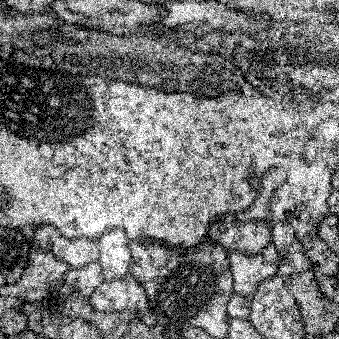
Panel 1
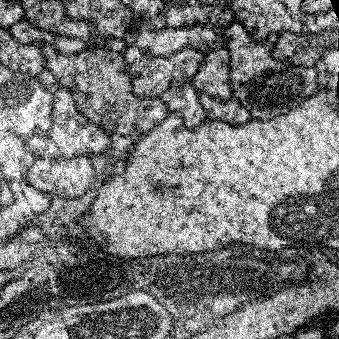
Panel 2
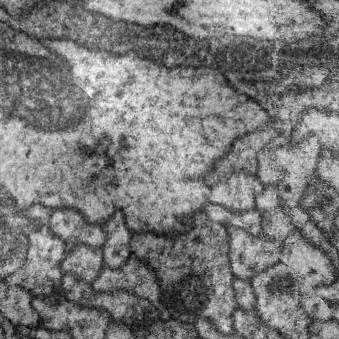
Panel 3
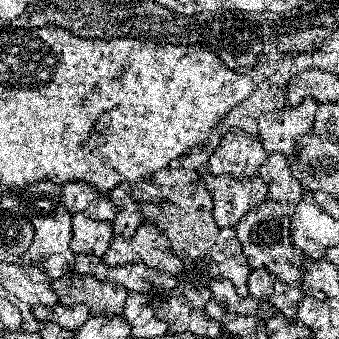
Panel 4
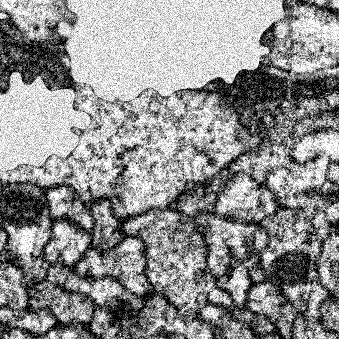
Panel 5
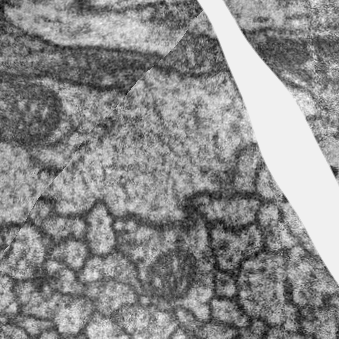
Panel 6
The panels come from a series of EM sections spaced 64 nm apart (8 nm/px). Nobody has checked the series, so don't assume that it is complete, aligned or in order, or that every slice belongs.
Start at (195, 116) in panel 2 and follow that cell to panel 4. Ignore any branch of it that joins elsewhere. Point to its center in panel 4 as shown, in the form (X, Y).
(129, 217)

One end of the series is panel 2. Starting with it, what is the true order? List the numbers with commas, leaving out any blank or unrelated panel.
2, 5, 4, 3, 6, 1

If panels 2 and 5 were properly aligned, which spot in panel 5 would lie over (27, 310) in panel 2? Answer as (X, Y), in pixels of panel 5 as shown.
(322, 78)

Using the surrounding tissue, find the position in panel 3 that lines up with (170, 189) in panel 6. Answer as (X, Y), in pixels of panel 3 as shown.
(190, 204)

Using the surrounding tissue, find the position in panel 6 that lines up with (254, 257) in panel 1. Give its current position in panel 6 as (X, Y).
(239, 240)

